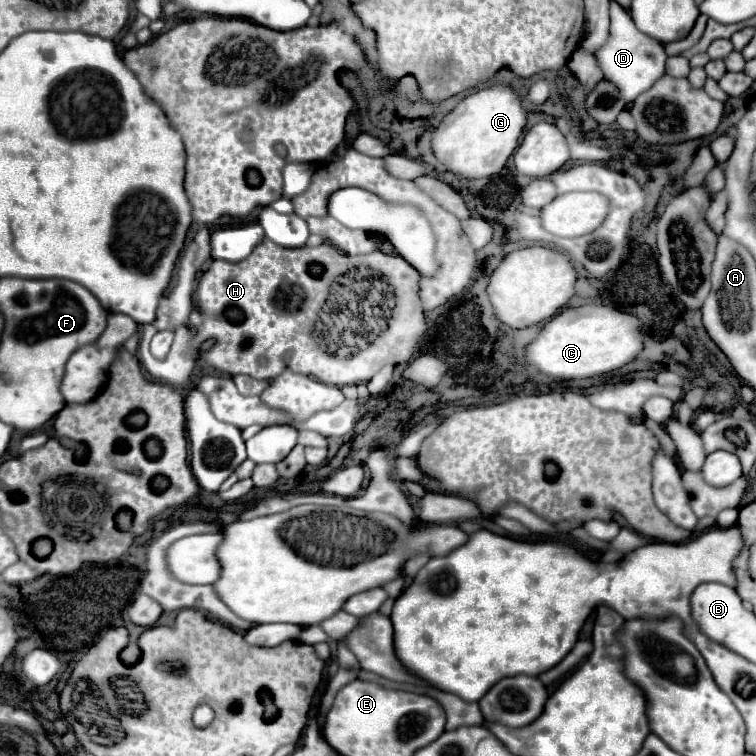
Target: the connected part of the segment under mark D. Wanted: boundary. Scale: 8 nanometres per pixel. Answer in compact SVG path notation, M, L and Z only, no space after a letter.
M613 1L611 3L611 35L609 35L609 41L597 51L595 59L599 61L605 79L613 81L619 87L621 97L627 103L631 103L637 95L649 89L665 73L667 55L663 51L663 45L657 39L645 33L639 33L637 27L633 25L633 19L627 15L627 11L619 3Z

